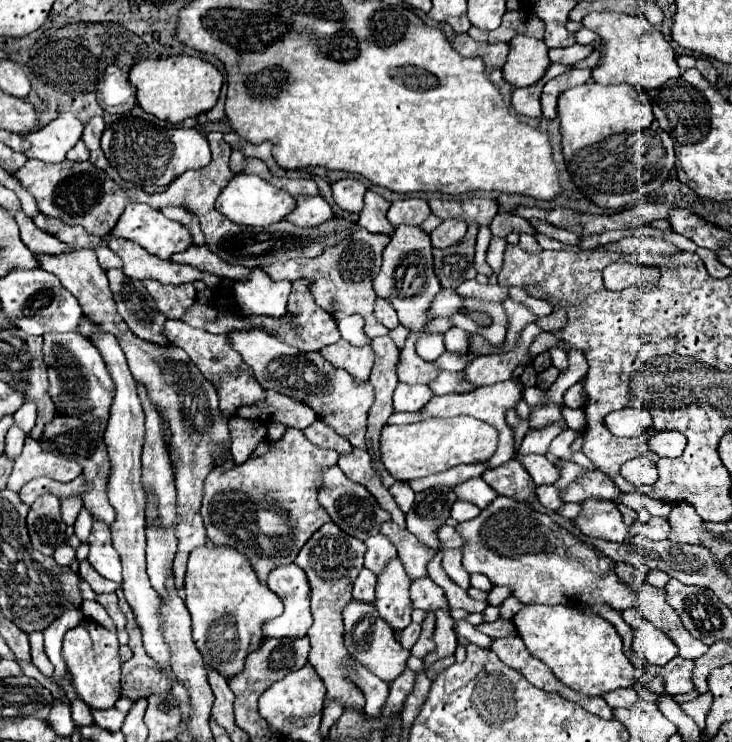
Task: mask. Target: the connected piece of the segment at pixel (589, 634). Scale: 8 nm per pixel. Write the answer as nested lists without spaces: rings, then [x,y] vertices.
[[[525,606],[513,620],[529,654],[547,664],[571,690],[603,696],[615,688],[635,688],[643,680],[645,670],[633,666],[623,654],[621,636],[597,614],[583,614],[573,606]]]

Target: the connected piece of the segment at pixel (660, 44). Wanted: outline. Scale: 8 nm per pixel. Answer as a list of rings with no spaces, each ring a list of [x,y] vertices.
[[[591,12],[583,18],[583,26],[601,36],[601,58],[593,68],[593,80],[597,84],[633,84],[643,92],[655,90],[671,78],[681,74],[675,62],[675,52],[665,36],[651,26],[643,16],[621,14],[621,12]]]

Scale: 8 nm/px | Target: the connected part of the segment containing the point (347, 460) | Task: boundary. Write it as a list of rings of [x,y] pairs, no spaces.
[[[353,448],[353,452],[349,454],[341,454],[339,456],[339,462],[337,466],[343,470],[343,474],[359,484],[363,484],[375,498],[377,502],[381,504],[381,508],[385,508],[391,518],[401,526],[405,528],[405,514],[399,510],[399,506],[395,504],[393,496],[389,494],[389,490],[381,484],[379,476],[375,474],[375,470],[371,468],[371,458],[365,450],[359,450],[359,448]]]

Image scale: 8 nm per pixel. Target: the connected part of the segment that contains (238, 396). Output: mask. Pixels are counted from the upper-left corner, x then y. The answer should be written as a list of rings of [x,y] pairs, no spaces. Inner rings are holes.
[[[233,376],[233,380],[225,380],[225,384],[217,388],[217,394],[221,412],[227,416],[233,416],[233,408],[237,408],[237,404],[253,404],[265,396],[259,382],[251,376]]]

